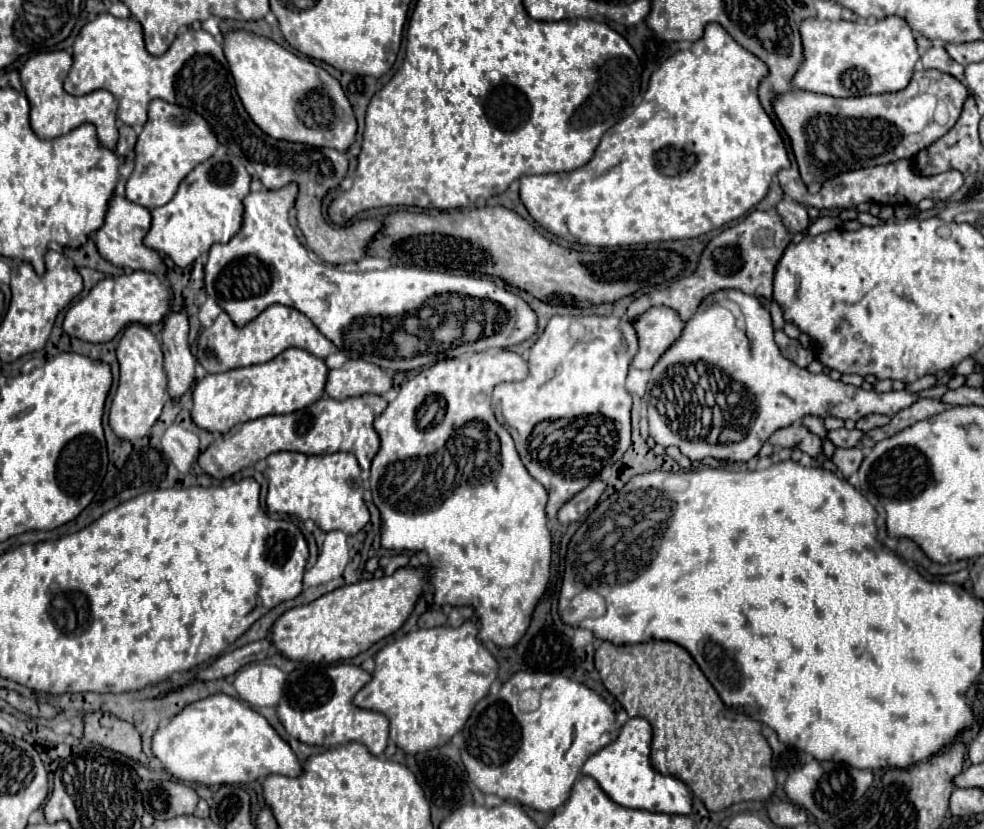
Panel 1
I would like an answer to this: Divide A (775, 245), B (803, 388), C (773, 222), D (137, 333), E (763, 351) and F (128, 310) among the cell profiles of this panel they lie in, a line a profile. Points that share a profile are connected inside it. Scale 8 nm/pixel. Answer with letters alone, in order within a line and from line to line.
A C
B E
D
F

